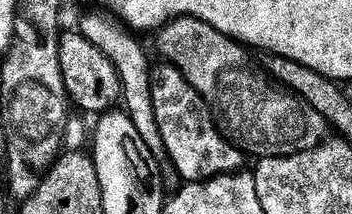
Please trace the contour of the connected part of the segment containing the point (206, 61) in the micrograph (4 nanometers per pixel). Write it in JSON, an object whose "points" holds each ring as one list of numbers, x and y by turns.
{"points":[[180,16,177,20,170,20,156,36,157,48,165,55,162,57,168,63,174,64,189,79,190,86,195,88,209,105,222,133,240,148,242,153,249,155,250,152,253,158,292,156,294,152,309,152,326,139,325,119,297,93,290,92,288,88,264,75,261,77,249,61,250,53,246,45,224,36,219,30,215,30,215,26,194,16]]}

